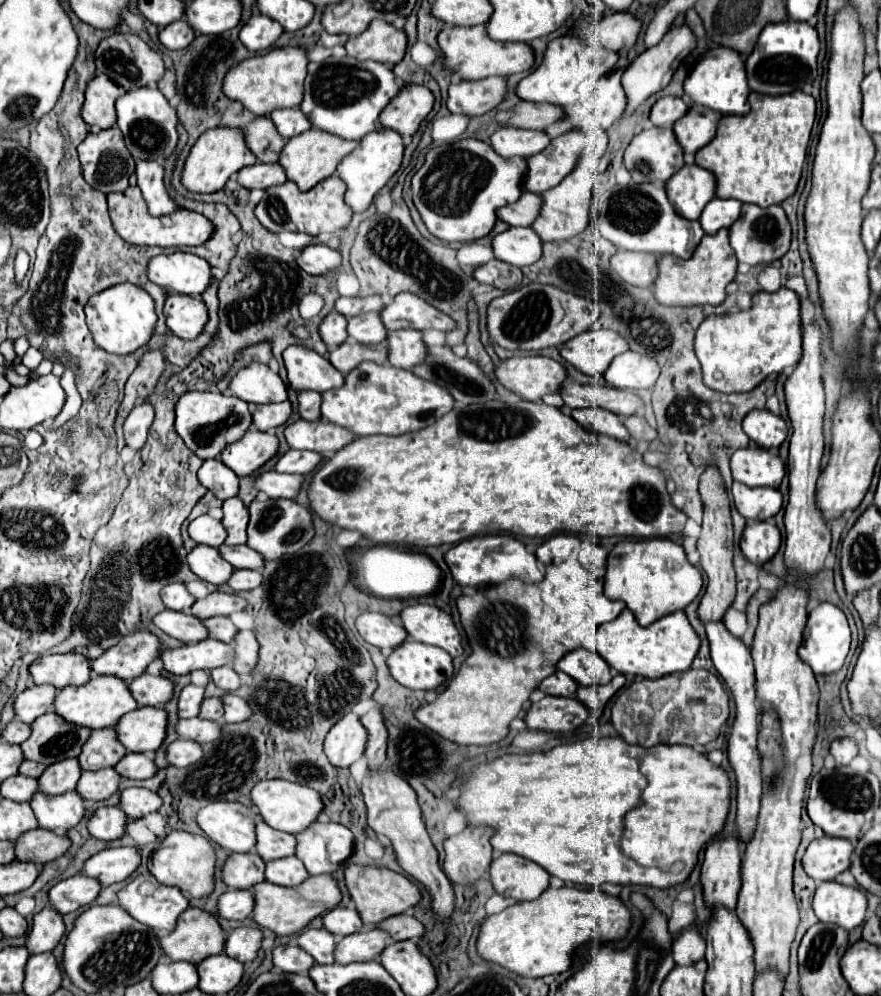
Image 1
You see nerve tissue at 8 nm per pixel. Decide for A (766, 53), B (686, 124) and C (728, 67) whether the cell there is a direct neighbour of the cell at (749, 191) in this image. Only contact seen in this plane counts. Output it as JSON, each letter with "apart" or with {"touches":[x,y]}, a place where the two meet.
{"A":{"touches":[776,94]},"B":{"touches":[710,141]},"C":{"touches":[741,114]}}

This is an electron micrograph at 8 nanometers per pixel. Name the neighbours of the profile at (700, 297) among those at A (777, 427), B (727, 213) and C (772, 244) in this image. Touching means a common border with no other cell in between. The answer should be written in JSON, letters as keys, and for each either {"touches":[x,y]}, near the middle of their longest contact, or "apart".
{"A":"apart","B":{"touches":[716,231]},"C":{"touches":[731,247]}}

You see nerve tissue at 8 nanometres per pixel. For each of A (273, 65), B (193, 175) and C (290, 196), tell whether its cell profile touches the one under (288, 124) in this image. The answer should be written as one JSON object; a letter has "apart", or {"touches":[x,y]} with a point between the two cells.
{"A":{"touches":[283,107]},"B":"apart","C":"apart"}

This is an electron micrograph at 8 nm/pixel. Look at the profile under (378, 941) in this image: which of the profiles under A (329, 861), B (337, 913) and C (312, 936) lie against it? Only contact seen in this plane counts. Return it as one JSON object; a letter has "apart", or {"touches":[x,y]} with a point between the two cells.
{"A":"apart","B":{"touches":[351,933]},"C":{"touches":[333,950]}}

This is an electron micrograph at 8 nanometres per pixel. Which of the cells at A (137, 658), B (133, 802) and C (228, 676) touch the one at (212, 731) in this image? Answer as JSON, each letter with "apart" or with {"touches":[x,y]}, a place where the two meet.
{"A":"apart","B":"apart","C":"apart"}

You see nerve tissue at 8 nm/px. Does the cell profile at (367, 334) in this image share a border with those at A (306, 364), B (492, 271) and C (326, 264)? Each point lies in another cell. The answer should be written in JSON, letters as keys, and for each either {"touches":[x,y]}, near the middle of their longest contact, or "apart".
{"A":"apart","B":"apart","C":"apart"}

